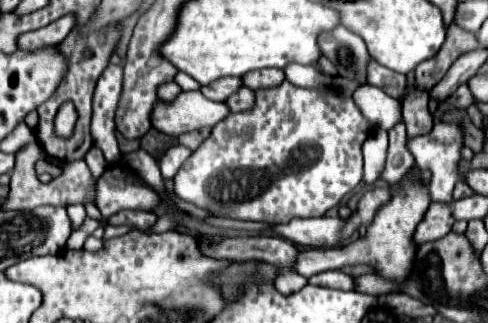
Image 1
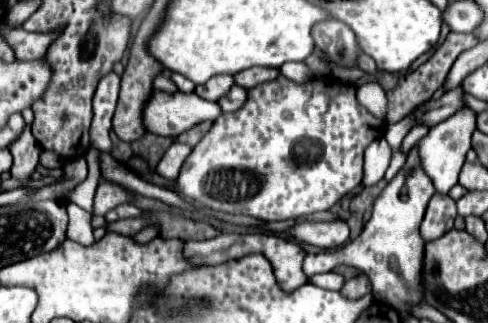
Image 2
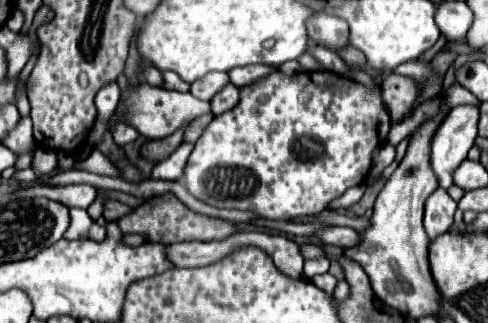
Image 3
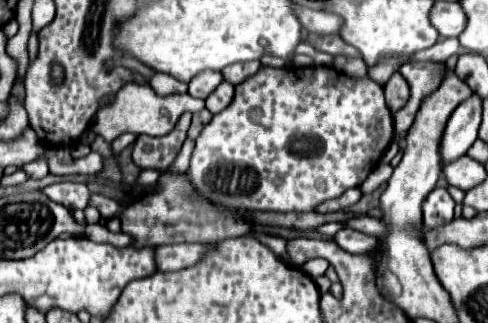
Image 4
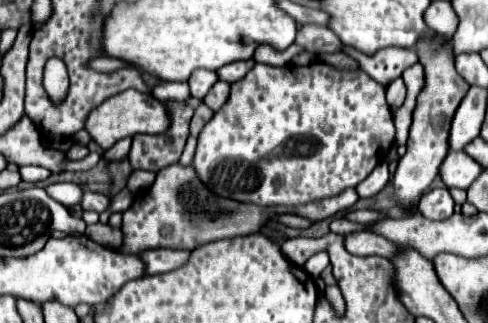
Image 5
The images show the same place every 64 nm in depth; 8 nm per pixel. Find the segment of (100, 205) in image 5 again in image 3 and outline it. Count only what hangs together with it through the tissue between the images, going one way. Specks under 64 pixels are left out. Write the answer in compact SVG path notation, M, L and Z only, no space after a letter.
M106 200L106 202L104 202L104 218L106 218L108 222L118 220L118 218L122 218L122 216L128 214L128 212L130 212L130 208L128 208L126 204L118 202L118 200Z

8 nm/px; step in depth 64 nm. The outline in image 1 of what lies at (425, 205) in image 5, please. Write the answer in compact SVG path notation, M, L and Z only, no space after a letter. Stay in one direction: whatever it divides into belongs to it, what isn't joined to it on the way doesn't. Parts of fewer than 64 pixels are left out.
M430 204L428 212L424 214L424 220L416 228L414 240L416 244L440 240L452 230L452 224L454 224L454 216L450 204Z

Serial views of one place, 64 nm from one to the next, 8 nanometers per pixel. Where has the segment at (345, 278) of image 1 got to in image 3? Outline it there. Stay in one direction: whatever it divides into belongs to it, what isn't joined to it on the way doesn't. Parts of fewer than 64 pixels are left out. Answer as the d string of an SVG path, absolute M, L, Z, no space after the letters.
M322 274L322 276L314 276L312 282L320 288L324 288L326 294L332 294L332 290L336 288L336 278L332 274Z

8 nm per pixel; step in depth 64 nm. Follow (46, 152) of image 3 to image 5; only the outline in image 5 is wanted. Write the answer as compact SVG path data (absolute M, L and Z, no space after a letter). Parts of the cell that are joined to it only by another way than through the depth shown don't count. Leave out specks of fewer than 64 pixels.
M20 166L20 176L24 182L38 182L38 180L46 180L52 172L48 172L46 168L40 166Z

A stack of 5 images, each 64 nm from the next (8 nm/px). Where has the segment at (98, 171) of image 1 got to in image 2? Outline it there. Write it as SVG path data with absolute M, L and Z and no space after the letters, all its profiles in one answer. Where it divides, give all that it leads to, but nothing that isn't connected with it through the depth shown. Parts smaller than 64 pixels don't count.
M90 148L86 152L86 162L88 162L88 178L84 180L84 184L78 184L68 196L68 202L78 204L80 208L92 212L92 200L94 200L94 192L100 180L100 170L98 170L98 150Z

